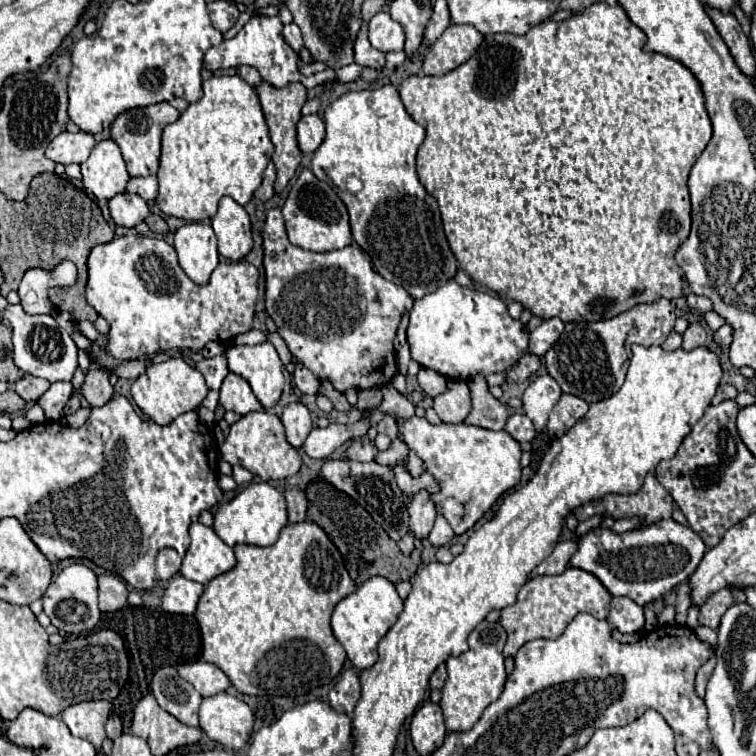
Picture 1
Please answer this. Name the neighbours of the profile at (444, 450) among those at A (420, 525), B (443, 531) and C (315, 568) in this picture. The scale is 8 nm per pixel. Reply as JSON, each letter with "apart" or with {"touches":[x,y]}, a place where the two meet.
{"A":{"touches":[434,503]},"B":{"touches":[448,522]},"C":"apart"}

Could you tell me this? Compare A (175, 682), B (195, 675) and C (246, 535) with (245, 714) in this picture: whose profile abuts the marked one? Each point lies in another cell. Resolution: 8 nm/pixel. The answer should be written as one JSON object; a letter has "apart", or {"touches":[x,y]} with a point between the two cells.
{"A":{"touches":[197,712]},"B":{"touches":[216,693]},"C":"apart"}

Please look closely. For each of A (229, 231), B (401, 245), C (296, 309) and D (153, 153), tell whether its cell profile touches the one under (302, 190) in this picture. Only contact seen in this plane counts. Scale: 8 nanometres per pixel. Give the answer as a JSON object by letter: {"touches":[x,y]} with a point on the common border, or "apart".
{"A":"apart","B":{"touches":[338,197]},"C":{"touches":[302,247]},"D":"apart"}

